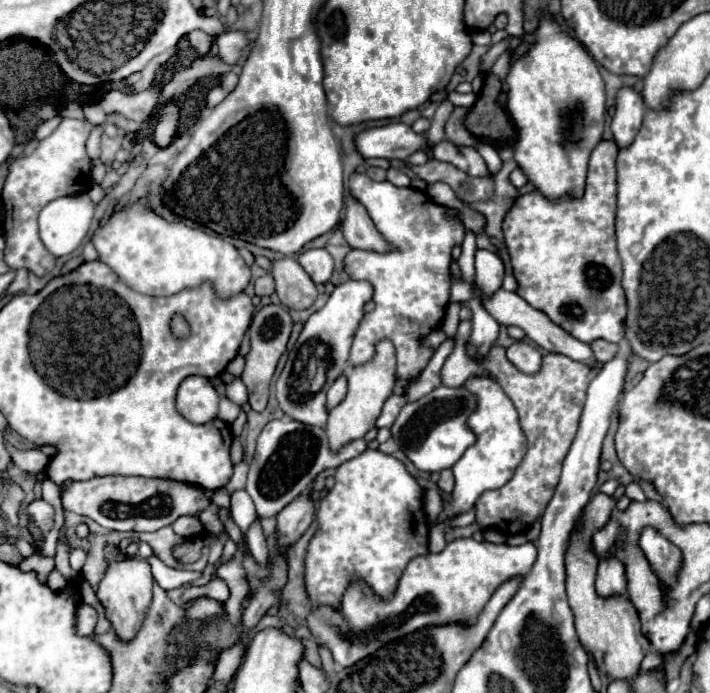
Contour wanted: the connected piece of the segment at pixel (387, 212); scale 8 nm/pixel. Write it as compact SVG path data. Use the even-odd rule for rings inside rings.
M352 173L348 179L348 189L350 189L350 195L366 207L376 229L392 245L392 251L383 254L352 249L344 259L343 268L352 279L368 279L374 285L372 299L376 303L376 309L372 313L366 313L366 317L362 319L362 323L356 331L348 365L352 367L352 365L362 365L364 361L368 361L374 353L374 343L388 337L396 345L396 357L398 357L396 377L412 379L426 367L428 359L432 357L432 351L424 347L422 339L440 325L440 321L446 313L448 281L444 281L444 273L448 273L448 265L452 259L452 255L450 255L452 247L460 245L464 239L464 225L458 219L446 217L446 209L442 205L434 203L424 191L416 191L412 187L396 187L390 181L378 183L378 181L372 181L366 173Z

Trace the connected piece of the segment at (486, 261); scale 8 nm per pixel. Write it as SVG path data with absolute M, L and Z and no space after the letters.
M488 249L476 251L476 285L484 293L494 293L500 289L504 279L504 263L498 253Z

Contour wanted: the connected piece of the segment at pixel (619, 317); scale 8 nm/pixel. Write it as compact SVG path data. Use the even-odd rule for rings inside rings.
M600 141L594 147L582 197L564 195L552 201L540 191L530 191L520 195L504 217L504 243L518 283L516 293L582 343L596 339L620 343L624 339L628 305L620 285L622 263L614 237L616 155L614 141ZM574 305L582 309L580 317L572 315Z

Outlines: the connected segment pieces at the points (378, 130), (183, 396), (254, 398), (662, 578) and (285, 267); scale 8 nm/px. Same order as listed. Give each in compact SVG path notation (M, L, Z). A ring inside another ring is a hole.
M390 123L390 125L384 125L384 127L372 127L372 129L366 129L362 133L358 133L354 137L354 145L358 149L358 153L368 159L368 157L384 157L384 159L408 159L414 151L418 149L426 149L428 155L430 153L430 147L426 145L426 137L424 135L418 135L412 131L412 127L404 125L404 123Z
M186 377L178 387L176 407L190 423L208 423L218 415L218 393L206 377Z
M266 305L252 319L252 325L250 325L250 353L246 355L246 367L244 367L244 373L240 375L240 379L248 387L248 403L254 411L264 411L264 407L268 403L270 379L276 371L278 359L286 351L290 331L292 331L292 317L290 317L288 309L284 309L280 305Z
M654 527L642 529L638 545L648 559L654 575L658 577L662 593L666 595L678 579L678 571L682 567L682 551Z
M284 257L272 261L272 275L276 281L276 295L282 305L288 309L308 309L314 305L318 297L316 283L308 277L308 273L298 265L294 257Z

